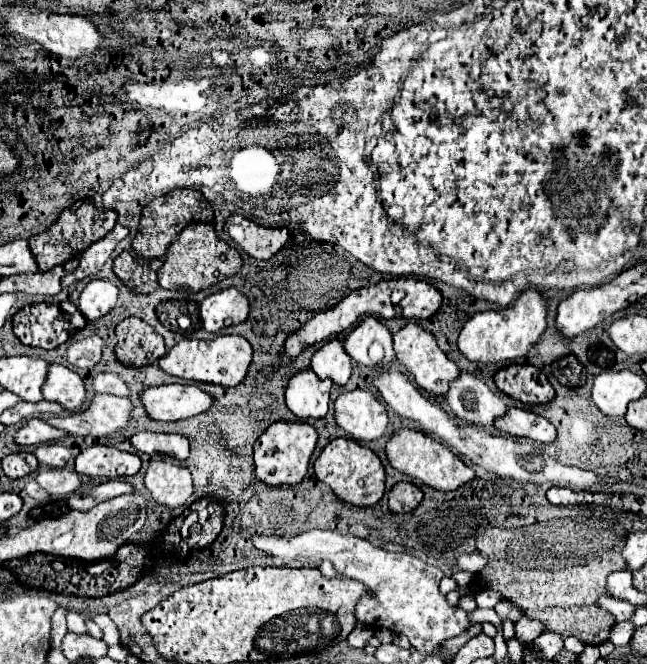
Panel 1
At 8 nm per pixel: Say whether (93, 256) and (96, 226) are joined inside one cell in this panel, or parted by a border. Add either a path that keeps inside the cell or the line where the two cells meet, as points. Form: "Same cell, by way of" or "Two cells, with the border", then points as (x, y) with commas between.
Two cells, with the border (80, 256), (92, 243), (99, 241), (112, 231), (117, 223)

